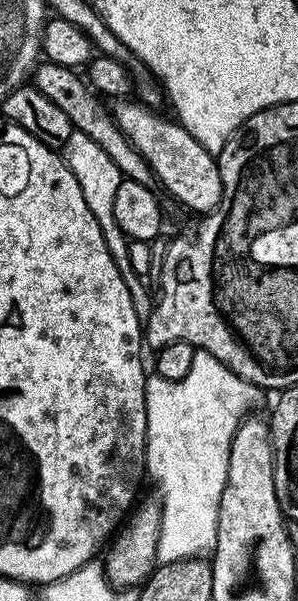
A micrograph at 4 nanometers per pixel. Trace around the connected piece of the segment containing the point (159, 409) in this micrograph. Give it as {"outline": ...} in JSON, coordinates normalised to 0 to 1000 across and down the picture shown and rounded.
{"outline":[[[654,581],[644,612],[617,632],[581,636],[527,626],[490,632],[490,780],[530,800],[527,820],[544,840],[544,877],[534,885],[527,933],[587,935],[658,928],[715,917],[732,877],[738,825],[765,792],[765,759],[785,720],[812,697],[866,669],[862,642],[819,634],[695,582]]]}

